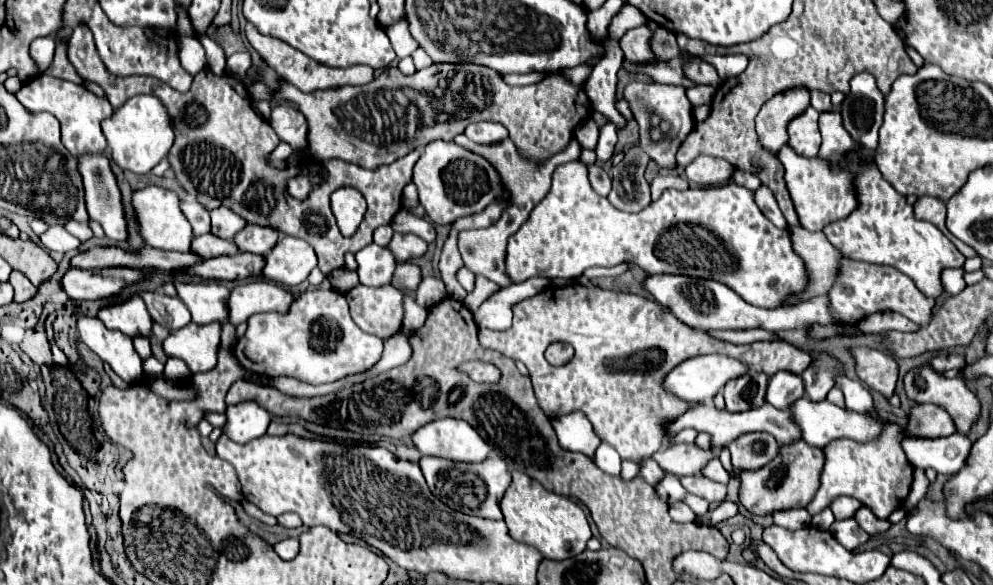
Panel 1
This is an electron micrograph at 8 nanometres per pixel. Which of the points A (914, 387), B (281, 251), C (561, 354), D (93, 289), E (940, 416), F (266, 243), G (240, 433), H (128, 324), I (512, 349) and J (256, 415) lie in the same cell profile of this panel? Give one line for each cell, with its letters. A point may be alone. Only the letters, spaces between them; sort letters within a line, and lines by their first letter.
A
B
C
D
E
F
G J
H
I

